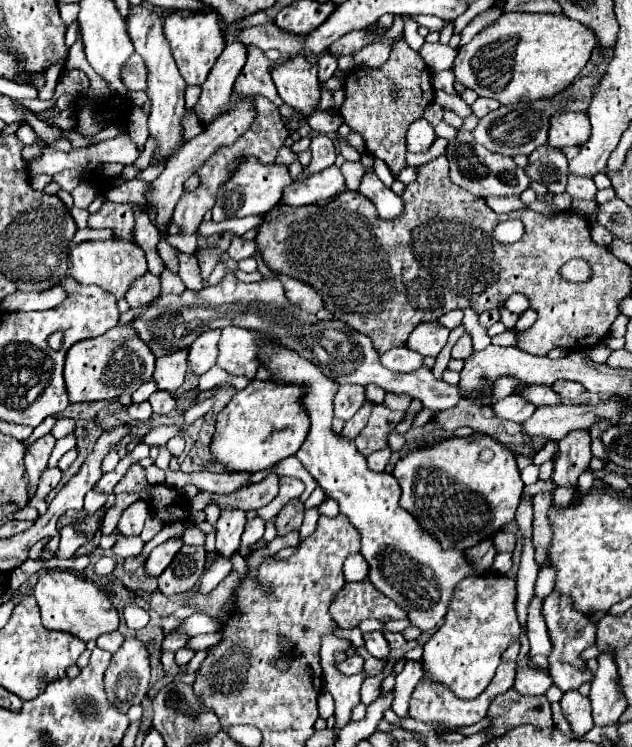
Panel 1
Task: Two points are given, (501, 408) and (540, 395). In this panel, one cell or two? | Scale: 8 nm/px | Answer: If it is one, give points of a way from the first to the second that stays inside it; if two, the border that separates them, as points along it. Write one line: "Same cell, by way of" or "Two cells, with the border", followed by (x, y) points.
Two cells, with the border (518, 391), (521, 395), (524, 395), (524, 398), (528, 399), (528, 402), (532, 402), (532, 404), (534, 404), (534, 406), (537, 407)

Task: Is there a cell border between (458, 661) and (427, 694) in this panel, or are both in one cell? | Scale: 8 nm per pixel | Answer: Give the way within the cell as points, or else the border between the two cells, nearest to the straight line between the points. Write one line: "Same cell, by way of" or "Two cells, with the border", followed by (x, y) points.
Two cells, with the border (424, 678), (435, 685), (445, 686), (458, 698), (470, 701), (477, 698), (488, 687), (501, 662)

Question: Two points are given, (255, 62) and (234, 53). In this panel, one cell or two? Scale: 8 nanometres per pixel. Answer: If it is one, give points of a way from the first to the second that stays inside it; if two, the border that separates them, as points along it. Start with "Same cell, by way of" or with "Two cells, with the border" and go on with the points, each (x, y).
Two cells, with the border (234, 92), (233, 87), (236, 78), (240, 75), (240, 72), (242, 71), (244, 64), (246, 63), (246, 45)

